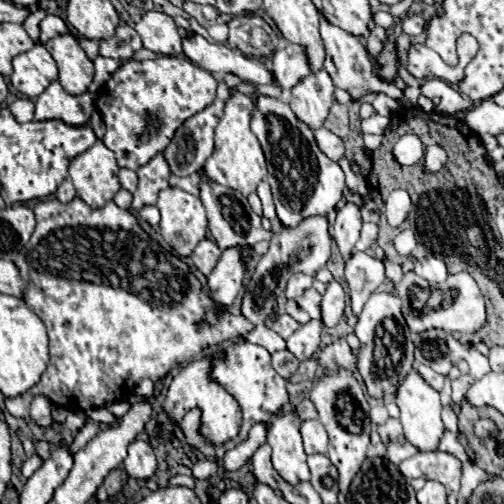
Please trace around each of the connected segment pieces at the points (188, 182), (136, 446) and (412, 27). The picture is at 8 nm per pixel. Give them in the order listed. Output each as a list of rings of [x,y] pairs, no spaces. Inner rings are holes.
[[[194,173],[194,175],[190,175],[190,177],[176,177],[176,175],[172,175],[172,177],[168,179],[168,183],[170,183],[172,187],[184,189],[184,191],[188,191],[188,193],[192,193],[192,195],[198,195],[198,193],[200,193],[200,173]]]
[[[132,441],[128,447],[128,457],[124,467],[134,479],[150,479],[156,471],[156,457],[152,447],[146,441]]]
[[[412,15],[402,21],[402,29],[408,35],[420,35],[424,31],[424,27],[426,27],[426,21],[422,15]]]

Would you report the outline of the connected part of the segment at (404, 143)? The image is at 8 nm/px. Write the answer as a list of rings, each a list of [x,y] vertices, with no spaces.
[[[404,135],[394,145],[393,154],[400,165],[414,165],[424,157],[424,145],[416,135]]]

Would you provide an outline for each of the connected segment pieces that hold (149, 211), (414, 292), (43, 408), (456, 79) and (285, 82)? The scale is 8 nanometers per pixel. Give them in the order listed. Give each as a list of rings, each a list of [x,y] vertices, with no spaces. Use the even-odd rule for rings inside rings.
[[[146,205],[146,207],[140,209],[140,217],[146,219],[156,229],[158,227],[158,221],[160,221],[160,211],[158,211],[156,205]]]
[[[408,271],[400,283],[396,283],[390,291],[402,301],[402,315],[414,333],[422,333],[426,329],[444,329],[444,331],[462,331],[462,333],[474,333],[482,327],[486,319],[486,309],[484,309],[484,299],[480,295],[480,289],[476,281],[468,273],[456,273],[448,277],[446,283],[446,293],[442,297],[442,303],[438,307],[430,307],[430,295],[432,289],[426,279],[418,277],[414,271]]]
[[[42,395],[34,397],[32,407],[30,407],[30,419],[36,421],[36,425],[40,425],[40,427],[52,427],[54,419],[50,415],[50,407],[52,405],[50,405],[50,401],[46,397],[42,397]]]
[[[412,45],[410,47],[406,67],[416,79],[434,75],[434,77],[444,79],[450,85],[456,85],[456,83],[460,83],[464,79],[464,69],[462,67],[446,65],[440,59],[440,55],[436,51],[432,51],[432,49],[428,49],[426,45]]]
[[[286,45],[284,49],[274,51],[272,77],[274,77],[274,85],[278,85],[280,89],[292,89],[308,73],[310,73],[310,67],[300,47]]]

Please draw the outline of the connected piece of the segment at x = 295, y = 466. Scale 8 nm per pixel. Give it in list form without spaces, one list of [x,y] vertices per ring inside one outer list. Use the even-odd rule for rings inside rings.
[[[294,411],[272,417],[268,431],[268,445],[272,447],[272,465],[278,475],[290,485],[310,479],[306,453],[300,437],[302,419]]]

